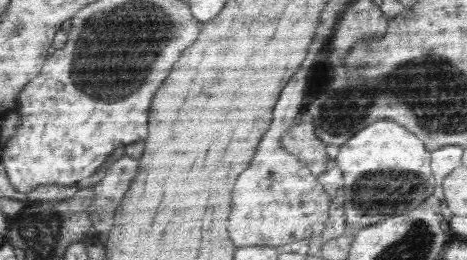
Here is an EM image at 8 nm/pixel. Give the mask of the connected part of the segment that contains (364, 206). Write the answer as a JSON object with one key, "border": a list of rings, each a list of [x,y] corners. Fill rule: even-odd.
{"border":[[[377,120],[368,127],[362,128],[353,138],[343,144],[338,152],[337,166],[343,171],[344,190],[347,200],[344,202],[345,226],[363,228],[384,221],[385,219],[400,219],[401,214],[415,210],[421,202],[425,202],[435,190],[435,178],[429,170],[429,154],[423,142],[413,136],[408,129],[399,126],[393,120]]]}

